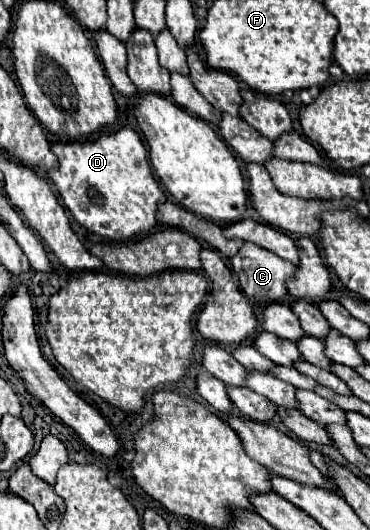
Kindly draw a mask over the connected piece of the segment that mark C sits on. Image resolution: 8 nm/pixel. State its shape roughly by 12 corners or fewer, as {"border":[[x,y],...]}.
{"border":[[244,243],[230,261],[240,289],[284,301],[294,263]]}

